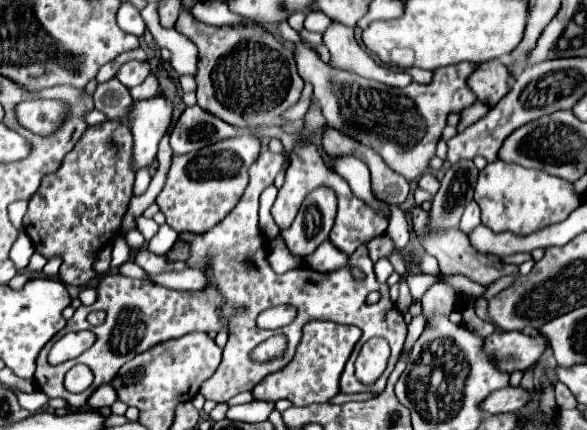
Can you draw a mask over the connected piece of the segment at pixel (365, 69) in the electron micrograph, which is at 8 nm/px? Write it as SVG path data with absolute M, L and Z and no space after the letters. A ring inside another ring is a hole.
M333 22L323 34L323 44L331 52L329 64L339 70L351 70L355 74L361 74L361 78L371 78L375 82L383 82L395 88L403 88L411 82L411 76L405 74L403 70L389 68L375 62L367 54L367 50L357 44L353 36L353 28Z

